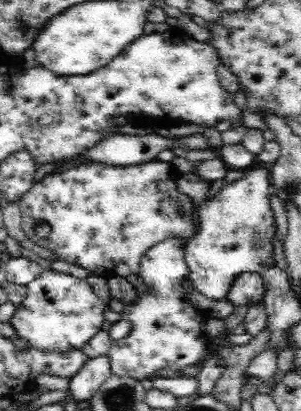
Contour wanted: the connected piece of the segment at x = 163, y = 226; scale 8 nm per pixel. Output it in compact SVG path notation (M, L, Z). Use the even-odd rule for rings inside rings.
M156 157L138 165L113 166L104 162L87 161L54 175L47 174L21 196L21 232L30 243L50 250L57 259L77 266L92 276L106 279L139 276L141 262L153 246L170 239L187 243L196 234L195 204L187 194L177 189L180 173L170 163ZM39 221L51 225L50 237L41 241L33 232Z

